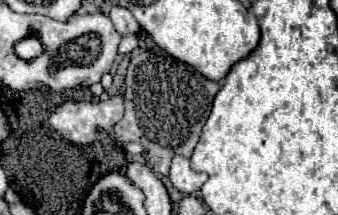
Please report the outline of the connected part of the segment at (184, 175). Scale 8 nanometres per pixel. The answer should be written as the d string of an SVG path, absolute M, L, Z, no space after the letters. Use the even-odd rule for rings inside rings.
M174 156L172 160L172 166L170 166L170 182L176 190L184 192L184 194L194 194L194 192L200 192L206 176L194 172L190 168L190 160L184 158L184 156Z

